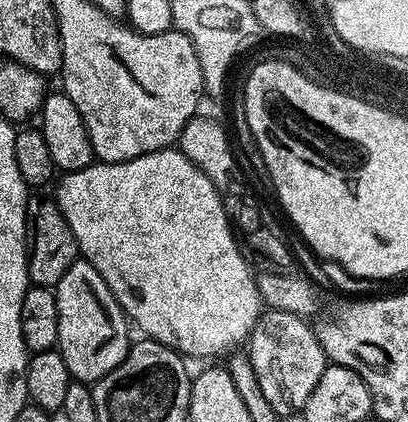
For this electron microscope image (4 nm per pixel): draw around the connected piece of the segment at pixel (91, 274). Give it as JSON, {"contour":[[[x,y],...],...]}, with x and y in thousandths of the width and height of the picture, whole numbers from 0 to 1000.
{"contour":[[[206,614],[184,616],[174,623],[174,633],[164,633],[154,661],[145,661],[145,671],[135,678],[135,692],[145,727],[145,794],[135,825],[147,836],[154,860],[164,860],[172,896],[211,908],[252,898],[252,889],[282,879],[282,870],[292,870],[292,860],[301,860],[301,851],[316,839],[321,815],[316,754],[306,749],[282,699],[272,699],[272,680],[252,671],[252,652],[243,652],[243,642],[233,642],[233,633],[223,633],[223,623],[213,623]]]}

